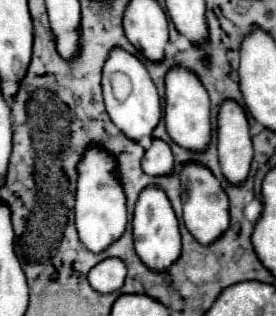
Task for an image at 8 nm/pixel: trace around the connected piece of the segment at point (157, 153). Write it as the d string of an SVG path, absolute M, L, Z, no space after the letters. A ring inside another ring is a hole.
M154 139L152 147L146 151L142 159L142 171L146 175L156 177L156 175L170 175L172 169L174 169L174 159L170 147L164 141Z

